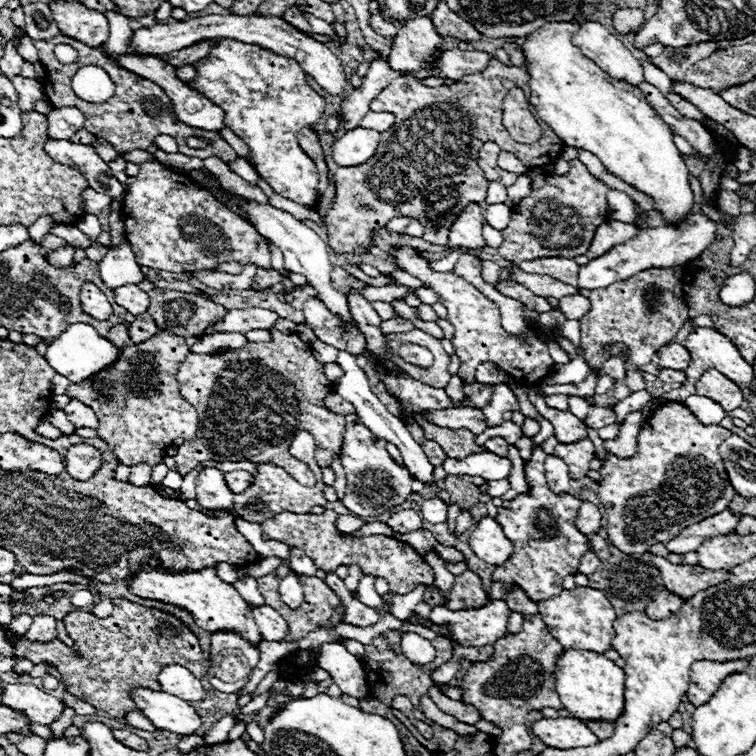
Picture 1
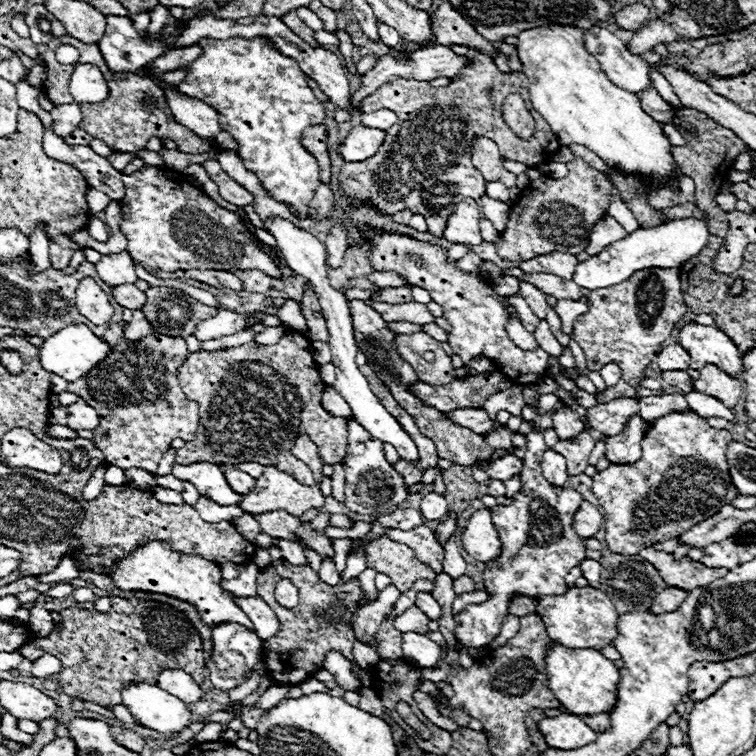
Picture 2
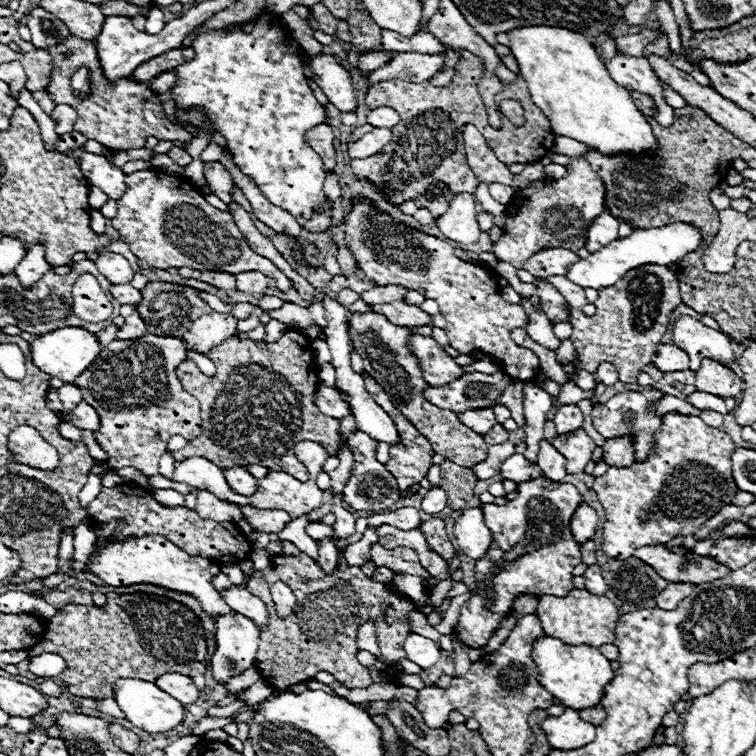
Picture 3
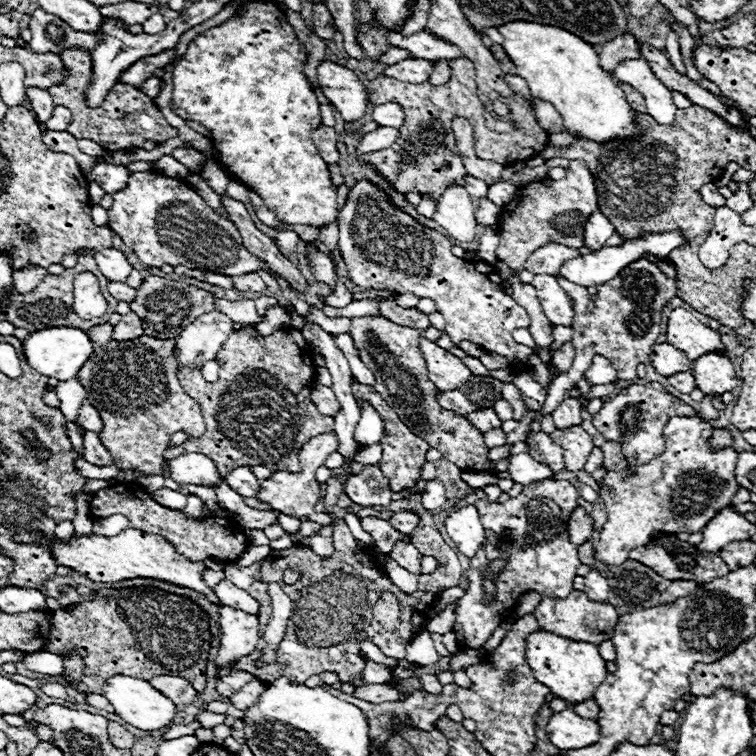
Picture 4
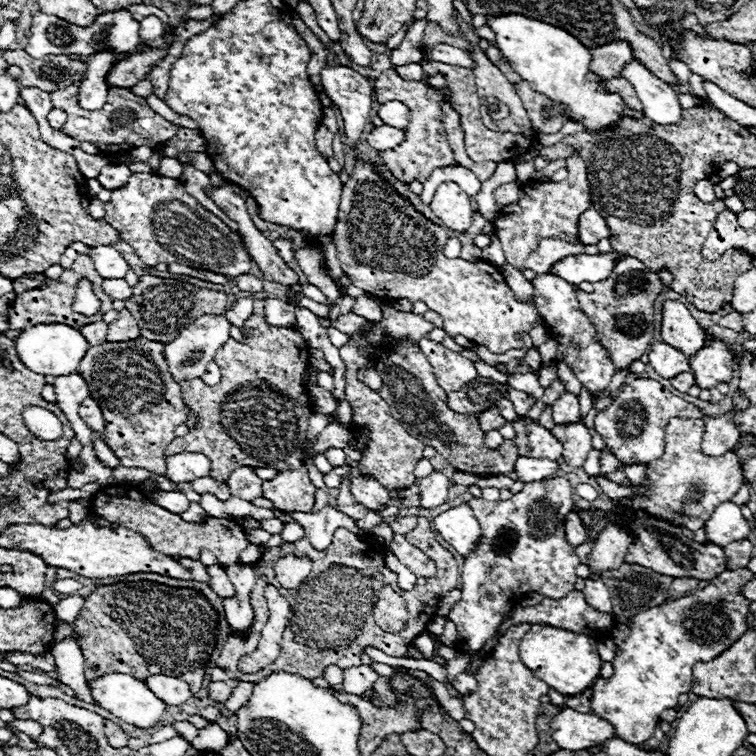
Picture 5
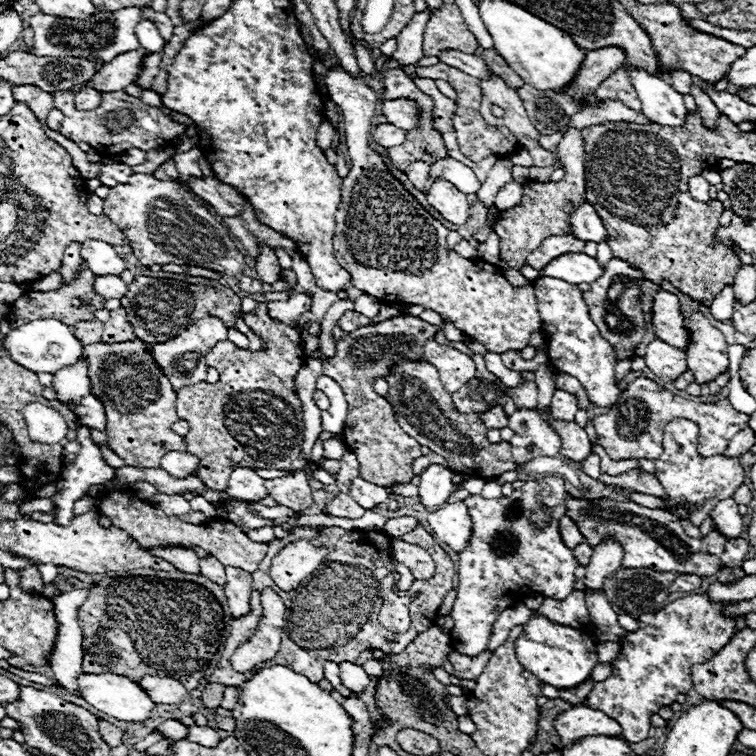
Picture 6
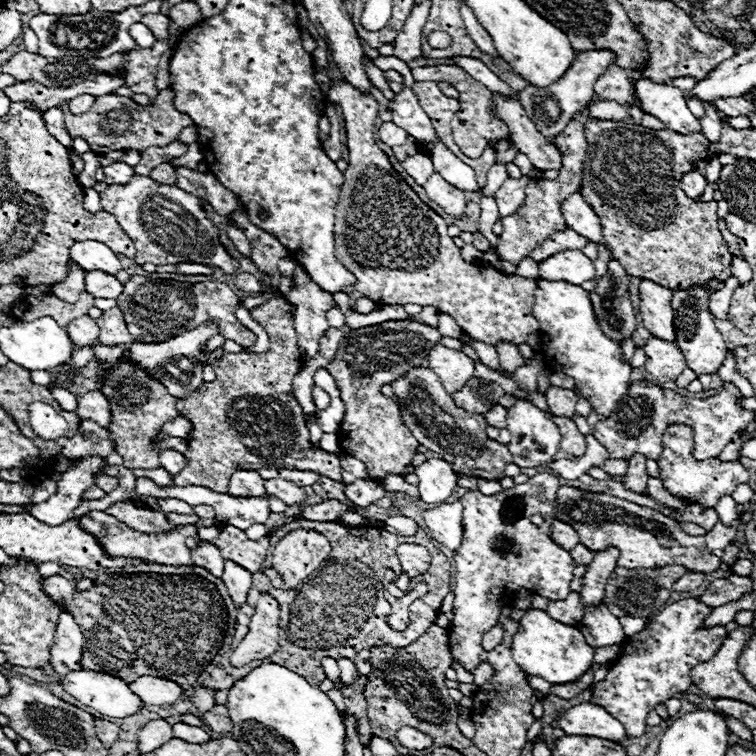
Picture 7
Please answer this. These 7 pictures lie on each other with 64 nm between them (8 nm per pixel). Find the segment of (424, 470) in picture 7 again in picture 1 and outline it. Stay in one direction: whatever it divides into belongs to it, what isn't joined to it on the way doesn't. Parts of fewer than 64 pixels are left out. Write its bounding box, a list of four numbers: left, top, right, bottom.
[422,498,448,524]

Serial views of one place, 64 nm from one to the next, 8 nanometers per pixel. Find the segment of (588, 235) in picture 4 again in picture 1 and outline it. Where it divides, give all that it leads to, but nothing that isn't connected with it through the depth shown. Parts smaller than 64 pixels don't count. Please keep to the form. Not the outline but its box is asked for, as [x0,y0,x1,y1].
[586,220,636,260]

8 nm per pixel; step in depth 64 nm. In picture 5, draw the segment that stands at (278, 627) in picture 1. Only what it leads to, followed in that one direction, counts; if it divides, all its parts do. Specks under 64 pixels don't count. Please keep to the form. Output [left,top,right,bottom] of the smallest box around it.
[208,566,236,598]

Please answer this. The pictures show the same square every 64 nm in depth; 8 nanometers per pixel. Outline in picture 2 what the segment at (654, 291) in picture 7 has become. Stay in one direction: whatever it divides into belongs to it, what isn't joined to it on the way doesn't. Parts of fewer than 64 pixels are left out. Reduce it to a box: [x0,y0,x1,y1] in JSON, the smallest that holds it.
[678,322,744,382]

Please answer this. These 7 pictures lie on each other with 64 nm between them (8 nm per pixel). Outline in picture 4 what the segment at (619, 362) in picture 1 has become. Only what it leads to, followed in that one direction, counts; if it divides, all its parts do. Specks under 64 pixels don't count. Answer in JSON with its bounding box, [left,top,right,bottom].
[584,356,616,386]

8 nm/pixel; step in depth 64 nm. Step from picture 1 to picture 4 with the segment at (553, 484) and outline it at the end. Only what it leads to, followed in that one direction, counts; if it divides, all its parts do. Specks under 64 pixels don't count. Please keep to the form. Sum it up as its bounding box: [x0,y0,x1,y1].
[526,432,566,474]

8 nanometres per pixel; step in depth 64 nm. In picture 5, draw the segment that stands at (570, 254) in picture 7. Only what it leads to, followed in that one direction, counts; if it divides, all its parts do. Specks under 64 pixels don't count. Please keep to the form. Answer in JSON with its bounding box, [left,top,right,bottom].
[550,252,624,284]

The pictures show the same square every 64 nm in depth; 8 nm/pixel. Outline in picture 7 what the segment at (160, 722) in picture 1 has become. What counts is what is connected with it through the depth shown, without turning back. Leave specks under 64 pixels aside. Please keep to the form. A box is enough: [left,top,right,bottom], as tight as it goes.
[62,672,146,718]

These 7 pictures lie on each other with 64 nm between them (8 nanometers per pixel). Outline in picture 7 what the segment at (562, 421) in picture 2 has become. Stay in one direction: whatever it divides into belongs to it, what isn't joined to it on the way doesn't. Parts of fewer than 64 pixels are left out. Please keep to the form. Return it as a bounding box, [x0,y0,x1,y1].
[546,386,576,418]

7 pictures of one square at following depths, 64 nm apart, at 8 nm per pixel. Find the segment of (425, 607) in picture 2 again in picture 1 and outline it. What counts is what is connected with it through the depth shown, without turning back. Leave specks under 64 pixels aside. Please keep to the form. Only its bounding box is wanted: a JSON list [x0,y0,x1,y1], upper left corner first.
[430,446,588,646]

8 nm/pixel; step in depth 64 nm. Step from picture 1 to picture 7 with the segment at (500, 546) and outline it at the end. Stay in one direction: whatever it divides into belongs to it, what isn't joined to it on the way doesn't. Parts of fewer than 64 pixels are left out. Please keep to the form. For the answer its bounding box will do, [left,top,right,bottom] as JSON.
[424,502,464,550]

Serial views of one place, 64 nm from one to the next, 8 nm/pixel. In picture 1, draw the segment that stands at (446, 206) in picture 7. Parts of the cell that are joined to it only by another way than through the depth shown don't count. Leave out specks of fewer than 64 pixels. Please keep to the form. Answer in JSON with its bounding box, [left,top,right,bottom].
[450,204,486,248]

